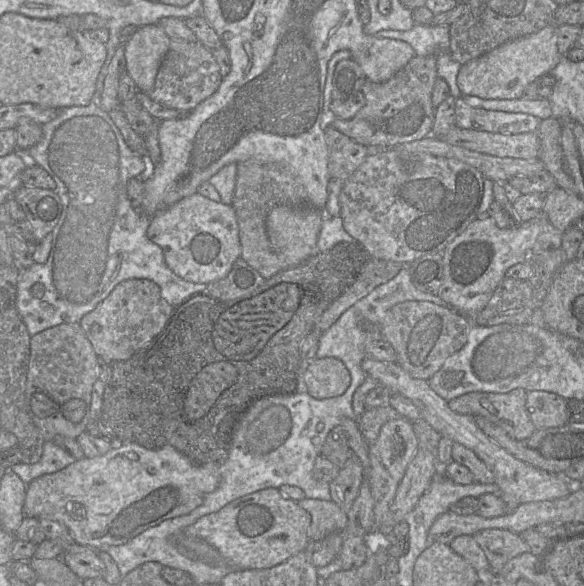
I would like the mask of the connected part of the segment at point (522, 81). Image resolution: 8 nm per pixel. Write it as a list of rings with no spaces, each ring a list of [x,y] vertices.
[[[554,24],[542,30],[520,37],[493,49],[461,66],[457,86],[461,95],[481,99],[518,99],[522,91],[536,78],[549,74],[562,57],[557,48]]]

